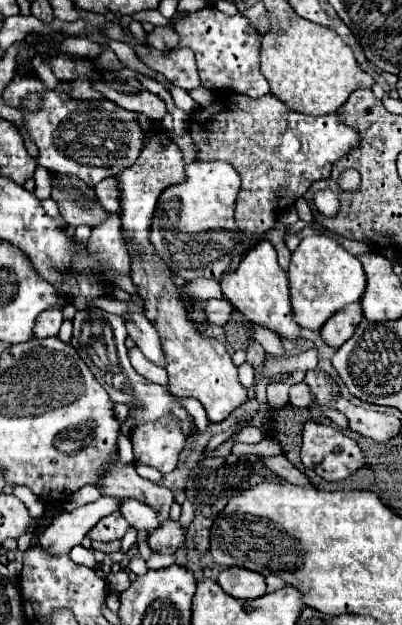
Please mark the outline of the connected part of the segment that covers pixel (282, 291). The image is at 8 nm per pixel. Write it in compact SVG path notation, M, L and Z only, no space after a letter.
M259 241L255 247L251 247L243 261L239 263L235 273L225 273L221 277L221 289L223 295L233 303L237 311L241 311L251 323L263 325L271 331L275 331L281 337L297 339L301 327L293 321L291 315L291 303L289 303L289 281L285 271L277 263L277 253L269 241Z

